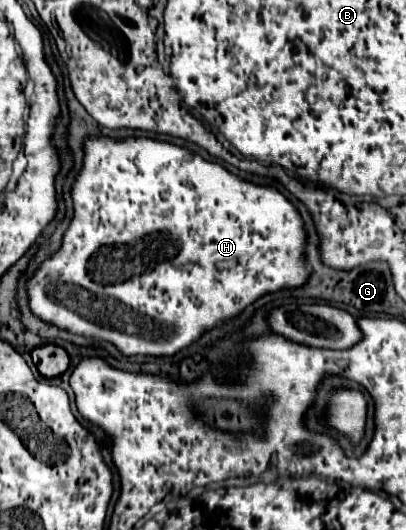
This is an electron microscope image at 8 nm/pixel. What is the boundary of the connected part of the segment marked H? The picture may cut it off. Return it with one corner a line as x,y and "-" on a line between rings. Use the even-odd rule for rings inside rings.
87,136
83,140
83,168
75,176
75,184
71,188
71,200
73,200
73,218
69,222
69,228
63,234
61,248
53,256
43,260
39,264
39,268
33,272
33,276
27,280
29,310
39,320
57,326
59,330
67,330
77,336
95,338
99,342
109,342
127,358
131,358
131,356
155,356
155,358
175,356
177,352
189,348
193,342
197,342
203,334
207,334
215,326
225,324
227,320
239,316
249,304
253,304
261,296
279,292
279,290
287,290
287,288
289,290
301,288
311,278
311,266
305,258
305,244
307,244
305,222
287,196
283,196
277,188
247,182
247,180
231,174
221,164
209,162
209,160
201,158
199,154
195,154
187,148
175,146
171,142
153,140
153,138

